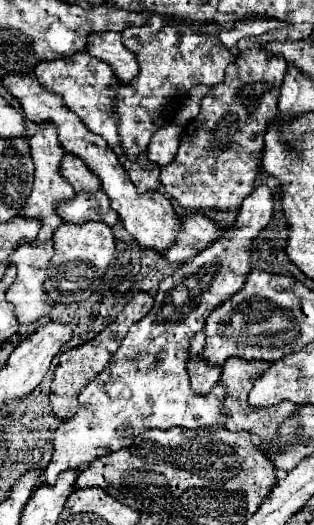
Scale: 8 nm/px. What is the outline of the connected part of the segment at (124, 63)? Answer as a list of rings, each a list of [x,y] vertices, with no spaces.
[[[92,33],[92,37],[88,37],[86,51],[96,59],[106,61],[120,81],[132,81],[132,77],[138,75],[136,55],[122,45],[120,33]]]

